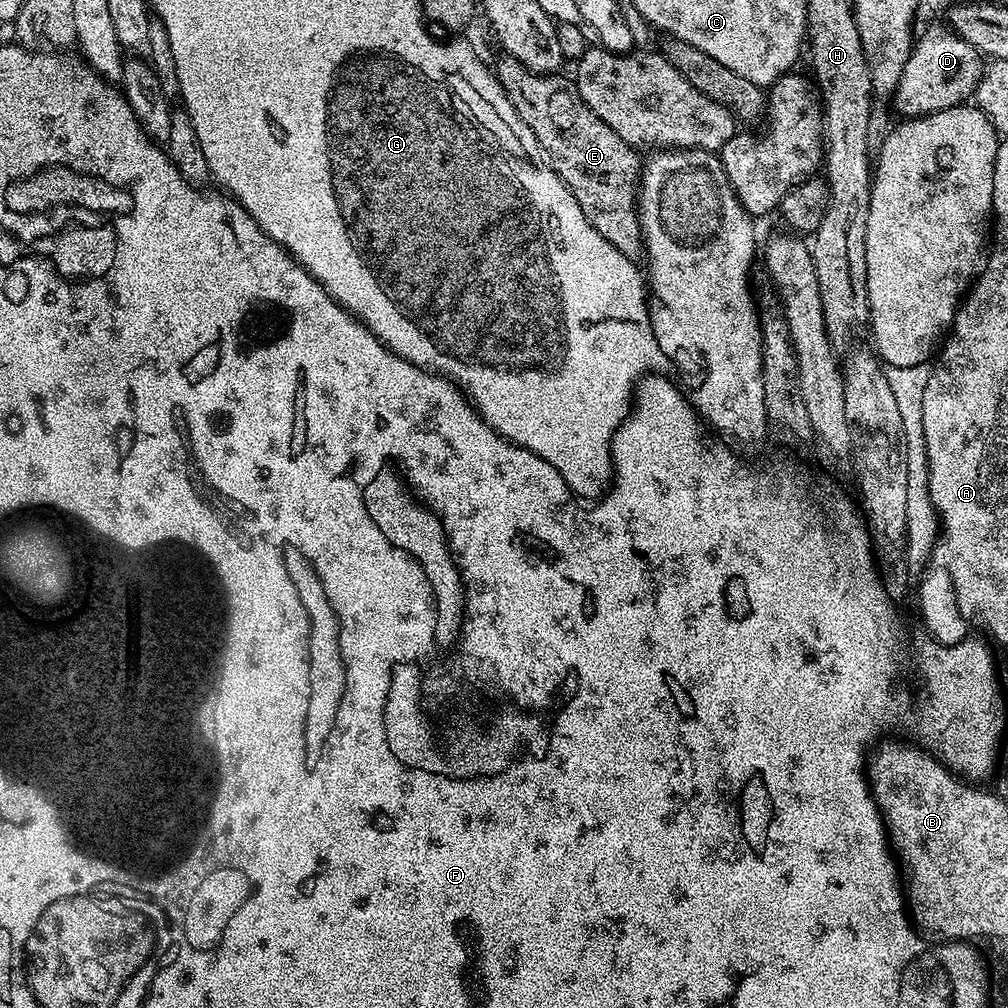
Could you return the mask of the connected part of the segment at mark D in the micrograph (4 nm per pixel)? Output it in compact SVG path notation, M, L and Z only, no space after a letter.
M941 24L930 25L921 36L919 33L915 37L894 97L895 111L897 108L901 117L929 116L931 112L961 107L973 99L976 83L984 74L986 64L979 50L953 32L951 27Z

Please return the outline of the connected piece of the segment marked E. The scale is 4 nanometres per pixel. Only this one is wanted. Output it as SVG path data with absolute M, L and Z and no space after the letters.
M507 54L501 57L494 64L496 79L508 93L508 98L516 107L516 113L520 115L522 122L526 122L526 126L540 143L541 153L550 161L550 167L568 187L570 194L574 194L578 206L582 206L582 214L586 214L590 226L594 226L594 230L598 230L598 234L602 234L602 238L606 238L606 242L610 242L614 250L633 258L639 257L644 250L644 239L640 236L640 215L636 213L638 181L642 170L641 157L636 157L633 147L614 130L610 130L610 126L606 126L606 122L602 122L598 114L591 112L584 105L584 99L559 80L559 75L531 72L514 57Z

